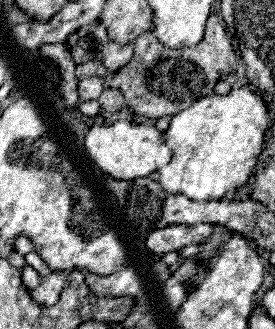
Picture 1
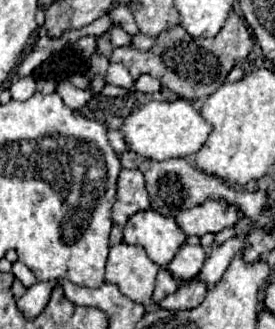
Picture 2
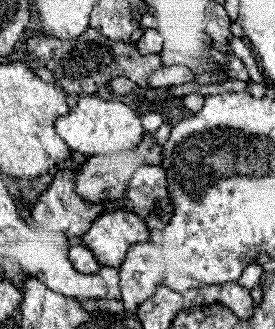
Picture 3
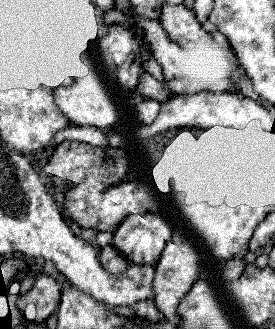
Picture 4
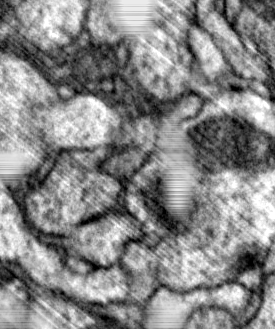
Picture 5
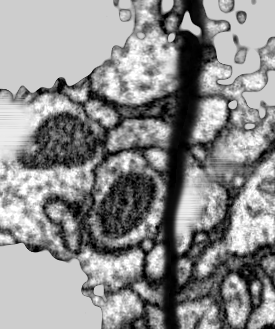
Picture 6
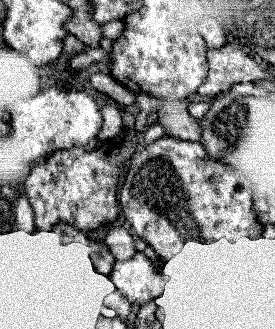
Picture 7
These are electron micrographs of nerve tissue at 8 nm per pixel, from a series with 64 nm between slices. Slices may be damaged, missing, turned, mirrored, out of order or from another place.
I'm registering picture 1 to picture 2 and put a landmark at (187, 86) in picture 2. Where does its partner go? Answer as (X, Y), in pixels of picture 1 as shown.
(159, 102)

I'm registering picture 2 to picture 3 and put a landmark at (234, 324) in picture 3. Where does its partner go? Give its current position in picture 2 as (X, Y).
(40, 324)

